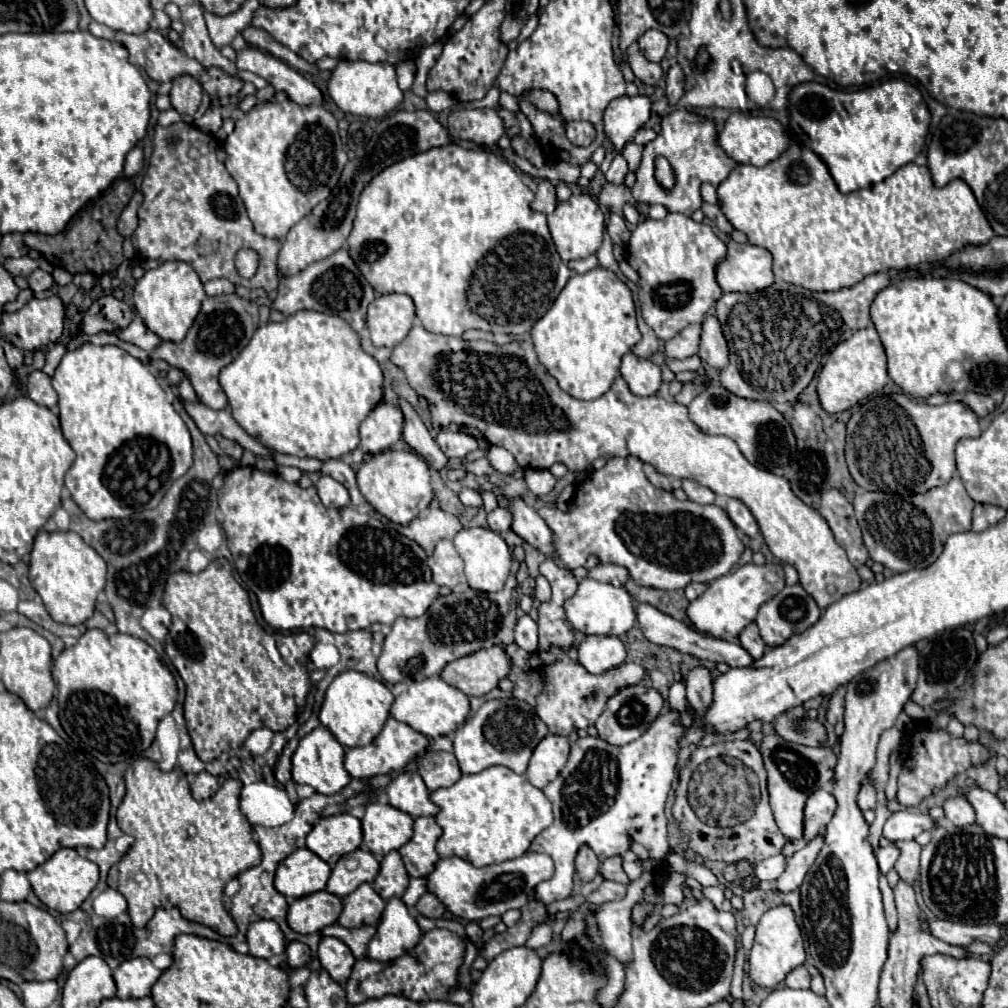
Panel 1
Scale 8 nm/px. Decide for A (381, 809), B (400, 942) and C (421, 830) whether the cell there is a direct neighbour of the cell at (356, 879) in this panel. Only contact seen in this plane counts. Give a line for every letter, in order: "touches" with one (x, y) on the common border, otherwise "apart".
A: touches (370, 852)
B: apart
C: apart

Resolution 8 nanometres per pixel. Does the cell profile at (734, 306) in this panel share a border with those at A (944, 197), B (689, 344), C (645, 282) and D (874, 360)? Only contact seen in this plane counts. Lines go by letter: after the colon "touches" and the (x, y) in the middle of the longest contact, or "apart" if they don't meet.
A: touches (838, 289)
B: apart
C: touches (717, 301)
D: touches (847, 335)

